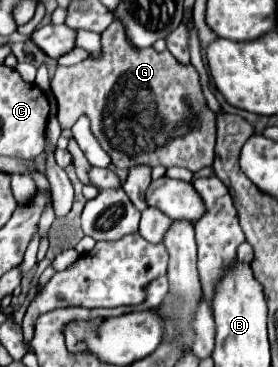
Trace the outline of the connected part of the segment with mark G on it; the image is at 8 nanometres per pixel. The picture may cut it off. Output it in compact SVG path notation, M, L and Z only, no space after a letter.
M118 20L112 22L102 32L102 56L86 58L76 66L56 66L56 74L50 82L50 90L58 102L58 120L62 128L72 128L80 114L86 114L92 122L92 134L112 158L116 168L130 168L142 162L150 162L150 166L182 166L192 172L198 172L214 162L214 146L216 146L216 114L208 108L200 76L192 64L180 64L174 56L164 50L156 52L154 48L132 48L124 36L122 24Z

